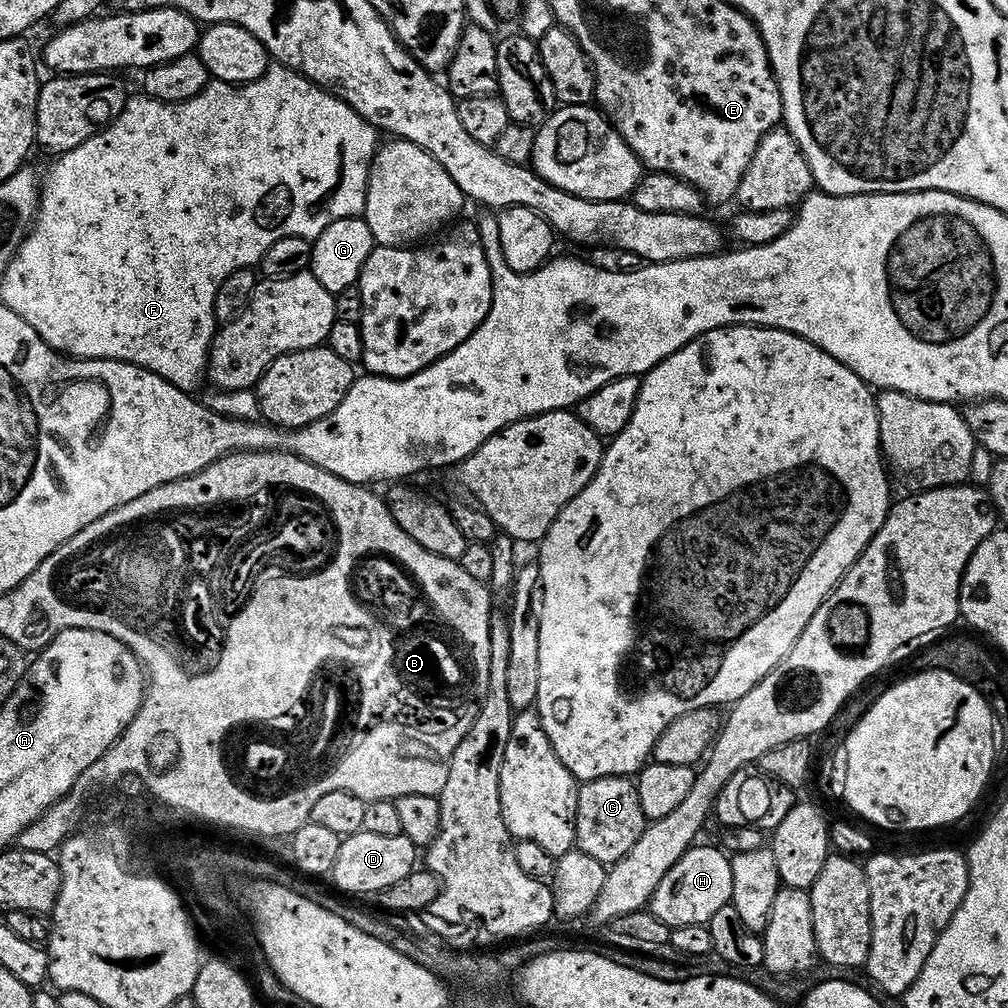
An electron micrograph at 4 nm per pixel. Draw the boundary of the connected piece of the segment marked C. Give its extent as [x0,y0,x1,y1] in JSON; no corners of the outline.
[574,776,650,866]

